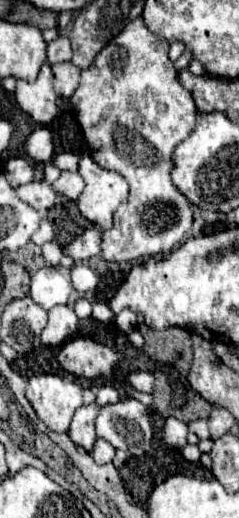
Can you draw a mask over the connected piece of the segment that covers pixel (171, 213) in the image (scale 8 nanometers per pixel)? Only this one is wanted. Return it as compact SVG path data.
M137 17L131 21L109 45L97 55L93 65L81 71L81 83L71 97L77 109L77 119L83 135L91 147L93 159L109 171L121 173L129 183L129 197L123 201L113 217L113 227L101 231L101 257L113 263L127 263L139 257L167 253L175 249L189 233L193 211L189 201L177 193L171 181L171 153L193 131L197 109L191 93L177 81L177 71L167 57L169 43L159 41Z

